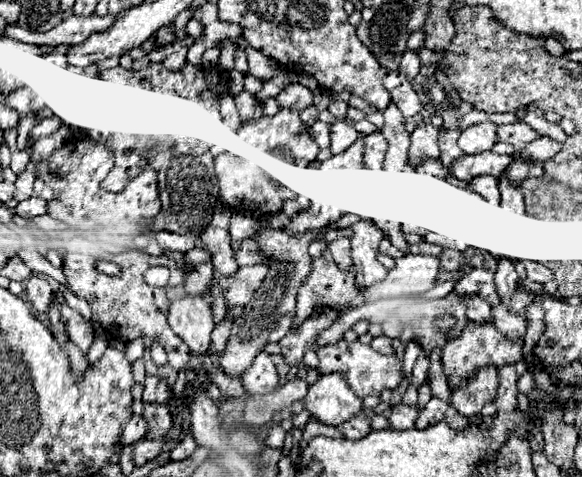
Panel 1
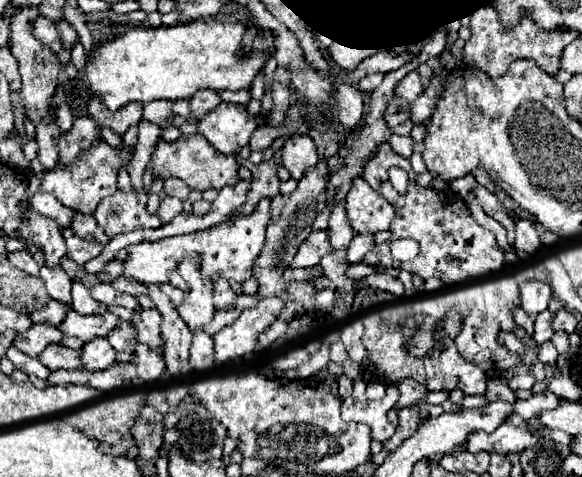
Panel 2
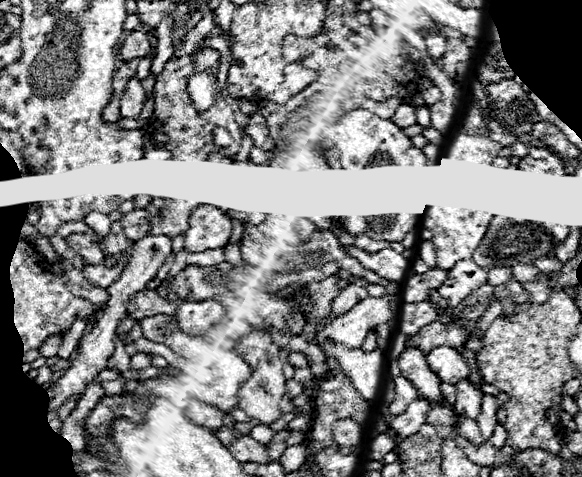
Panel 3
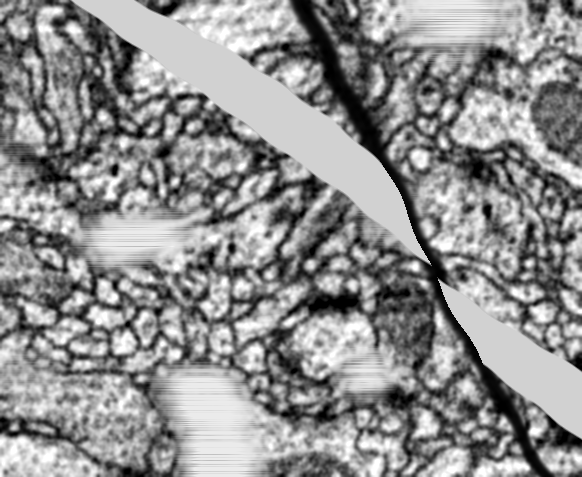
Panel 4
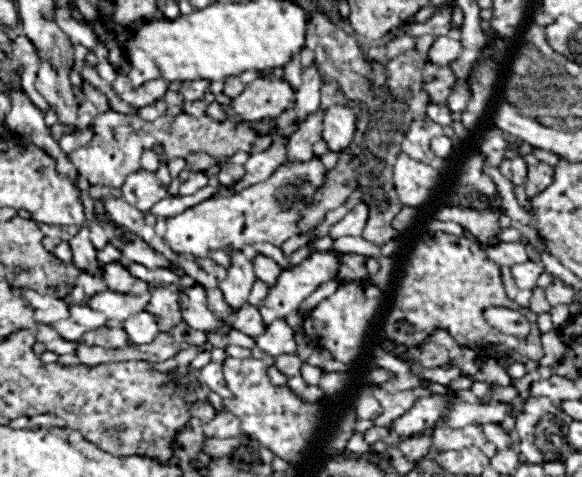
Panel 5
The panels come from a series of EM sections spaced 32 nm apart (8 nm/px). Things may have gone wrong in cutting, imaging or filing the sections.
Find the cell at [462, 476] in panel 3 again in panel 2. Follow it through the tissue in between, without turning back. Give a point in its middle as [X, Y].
[3, 317]

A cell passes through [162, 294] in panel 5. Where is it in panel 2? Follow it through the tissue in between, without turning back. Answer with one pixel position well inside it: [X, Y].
[124, 340]

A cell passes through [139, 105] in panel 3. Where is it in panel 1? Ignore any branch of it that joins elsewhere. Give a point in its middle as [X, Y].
[82, 334]

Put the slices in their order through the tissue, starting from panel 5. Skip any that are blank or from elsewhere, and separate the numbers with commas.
5, 4, 2, 1, 3

